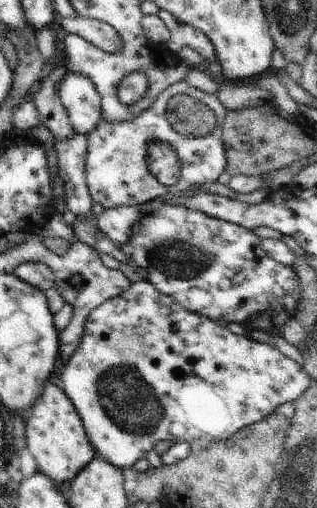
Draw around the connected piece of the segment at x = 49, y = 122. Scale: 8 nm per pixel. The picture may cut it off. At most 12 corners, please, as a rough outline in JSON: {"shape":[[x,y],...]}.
{"shape":[[50,67],[31,99],[59,142],[76,135],[58,97],[65,67]]}

